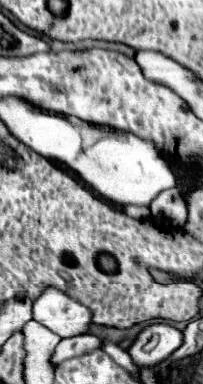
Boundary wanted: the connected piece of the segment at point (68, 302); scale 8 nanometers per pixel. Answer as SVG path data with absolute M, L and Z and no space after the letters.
M48 287L34 301L34 319L62 339L70 339L76 335L86 335L90 331L92 311L66 293Z

